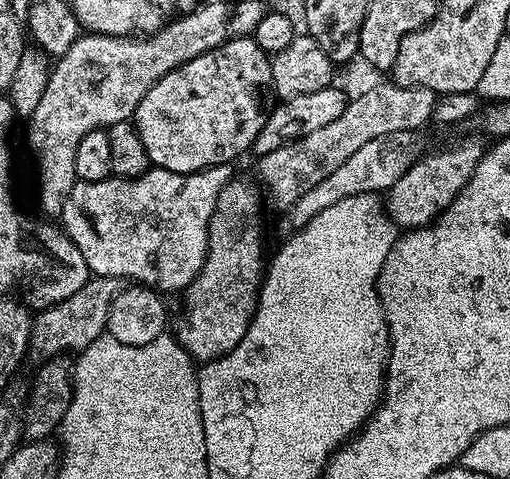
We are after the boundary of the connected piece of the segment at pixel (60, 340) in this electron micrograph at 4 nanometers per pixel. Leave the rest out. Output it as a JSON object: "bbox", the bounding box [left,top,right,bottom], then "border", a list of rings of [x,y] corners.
{"bbox":[28,275,123,361],"border":[[[106,275],[90,277],[72,297],[67,301],[57,303],[53,307],[46,307],[34,318],[33,332],[29,338],[28,354],[34,355],[37,361],[44,361],[66,354],[65,350],[80,353],[91,341],[106,334],[109,326],[109,310],[113,299],[123,290],[122,280],[112,279]]]}

